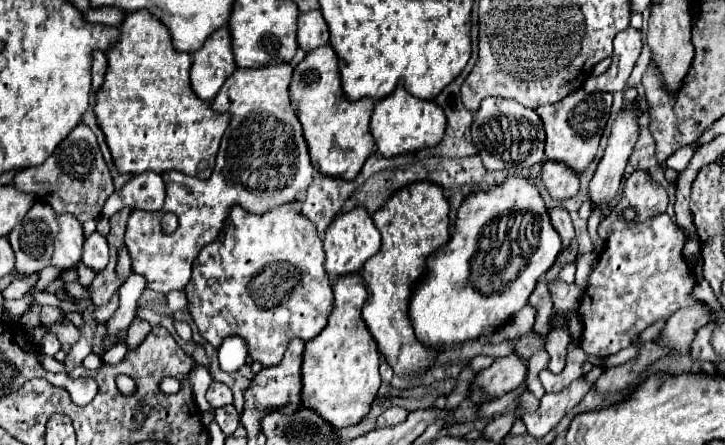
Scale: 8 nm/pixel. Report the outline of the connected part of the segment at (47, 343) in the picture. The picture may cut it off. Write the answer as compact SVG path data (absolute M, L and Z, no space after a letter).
M47 334L47 336L41 340L39 346L41 346L41 352L47 354L47 356L53 356L53 354L61 348L59 340L55 340L55 336L51 336L51 334Z

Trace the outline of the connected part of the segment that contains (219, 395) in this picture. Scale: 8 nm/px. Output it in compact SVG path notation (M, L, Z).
M213 382L213 384L209 386L205 398L207 398L207 402L209 402L213 408L221 408L221 406L227 406L227 404L233 402L231 390L229 390L225 384L221 384L221 382Z

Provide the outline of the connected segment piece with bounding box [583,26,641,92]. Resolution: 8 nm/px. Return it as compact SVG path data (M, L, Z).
M627 28L615 36L611 54L611 66L601 76L589 76L583 82L587 92L617 92L625 90L627 78L641 54L641 32L635 28Z

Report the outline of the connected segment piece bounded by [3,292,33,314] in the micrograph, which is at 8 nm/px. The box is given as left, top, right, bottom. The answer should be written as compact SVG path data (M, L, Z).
M31 292L25 296L25 298L21 298L21 300L3 300L3 308L7 310L7 312L11 312L11 314L23 314L29 306L31 306L31 302L33 302L33 296L31 296Z

